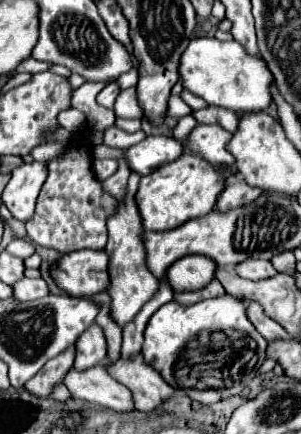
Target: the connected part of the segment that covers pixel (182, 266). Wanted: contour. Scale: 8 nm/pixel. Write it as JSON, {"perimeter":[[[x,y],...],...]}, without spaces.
{"perimeter":[[[184,256],[170,266],[166,280],[174,292],[190,292],[204,288],[214,278],[214,270],[216,262],[212,262],[208,256]]]}

